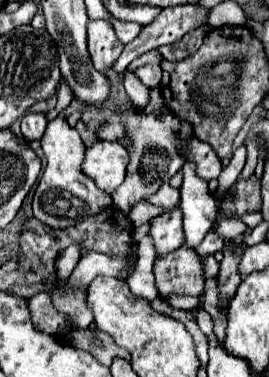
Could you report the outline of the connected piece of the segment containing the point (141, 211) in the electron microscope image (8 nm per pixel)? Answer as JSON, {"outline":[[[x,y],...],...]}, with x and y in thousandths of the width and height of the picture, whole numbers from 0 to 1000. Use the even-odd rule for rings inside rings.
{"outline":[[[528,531],[494,549],[480,568],[480,578],[491,599],[502,605],[532,597],[561,578],[606,565],[606,554],[580,552],[580,546],[550,538],[543,531]]]}

